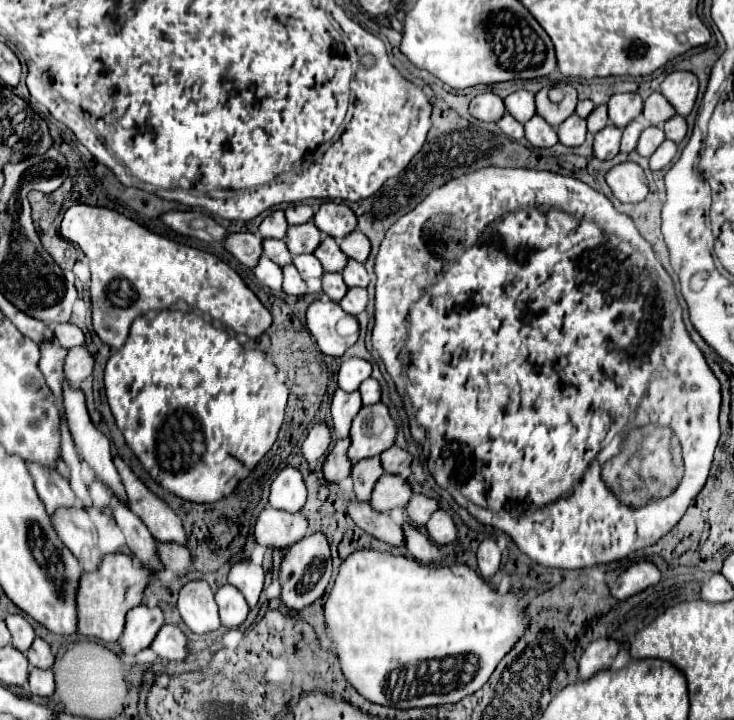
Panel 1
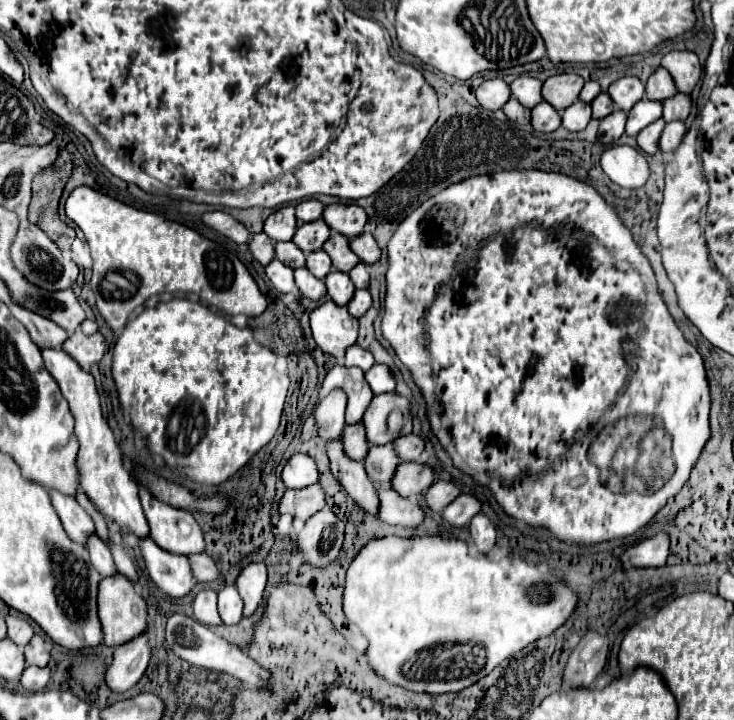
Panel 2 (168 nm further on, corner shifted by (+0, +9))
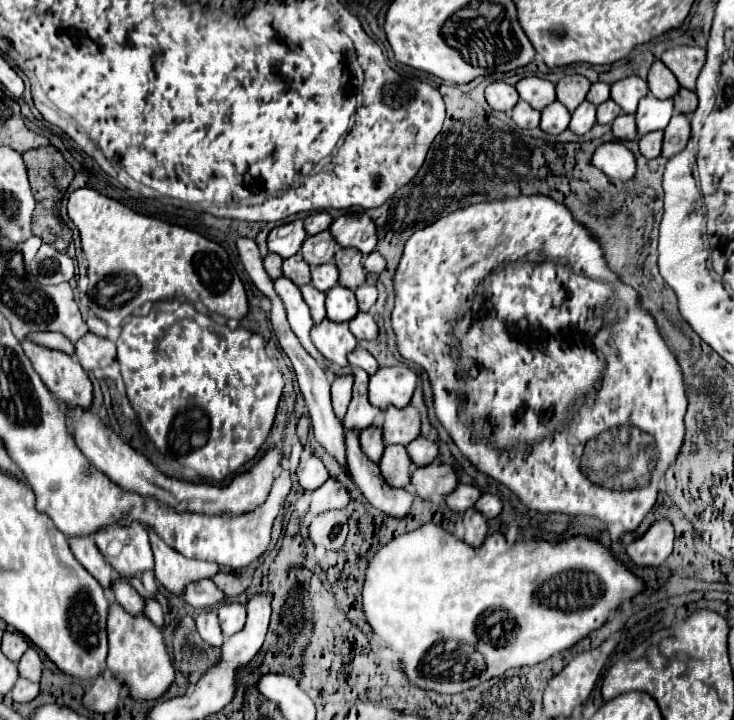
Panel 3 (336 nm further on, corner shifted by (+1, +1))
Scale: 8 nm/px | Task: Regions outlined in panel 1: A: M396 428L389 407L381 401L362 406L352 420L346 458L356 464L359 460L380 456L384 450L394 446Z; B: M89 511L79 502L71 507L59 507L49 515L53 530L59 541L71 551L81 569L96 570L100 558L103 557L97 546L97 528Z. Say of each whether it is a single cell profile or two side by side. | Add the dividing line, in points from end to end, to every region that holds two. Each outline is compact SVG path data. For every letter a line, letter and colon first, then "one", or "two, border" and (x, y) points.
A: one
B: one

